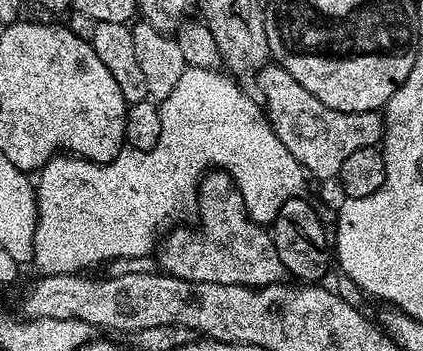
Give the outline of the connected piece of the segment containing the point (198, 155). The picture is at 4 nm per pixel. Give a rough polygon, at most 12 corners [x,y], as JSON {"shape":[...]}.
{"shape":[[217,68],[160,99],[153,150],[58,156],[42,275],[154,253],[203,175],[269,224],[297,161]]}

